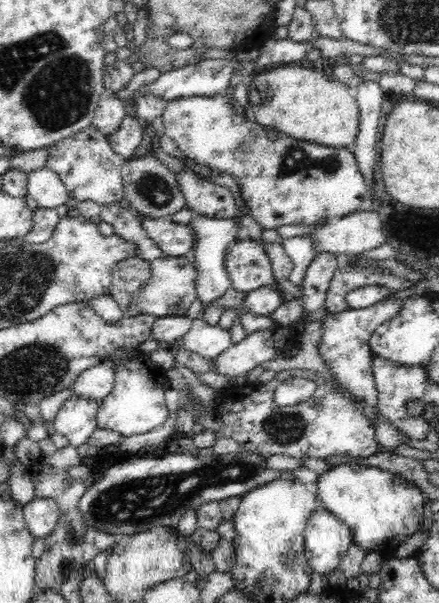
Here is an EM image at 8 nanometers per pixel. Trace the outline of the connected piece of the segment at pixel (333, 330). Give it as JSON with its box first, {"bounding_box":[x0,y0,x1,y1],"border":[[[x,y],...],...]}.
{"bounding_box":[317,297,404,428],"border":[[[386,297],[386,299],[374,303],[370,308],[348,307],[342,311],[330,312],[327,318],[321,320],[323,334],[317,347],[320,358],[332,370],[340,387],[346,390],[350,396],[354,396],[356,402],[362,406],[361,413],[369,419],[372,428],[375,427],[374,421],[378,421],[378,417],[382,415],[373,373],[374,353],[371,350],[369,339],[378,326],[393,318],[401,310],[404,302],[404,299]]]}

